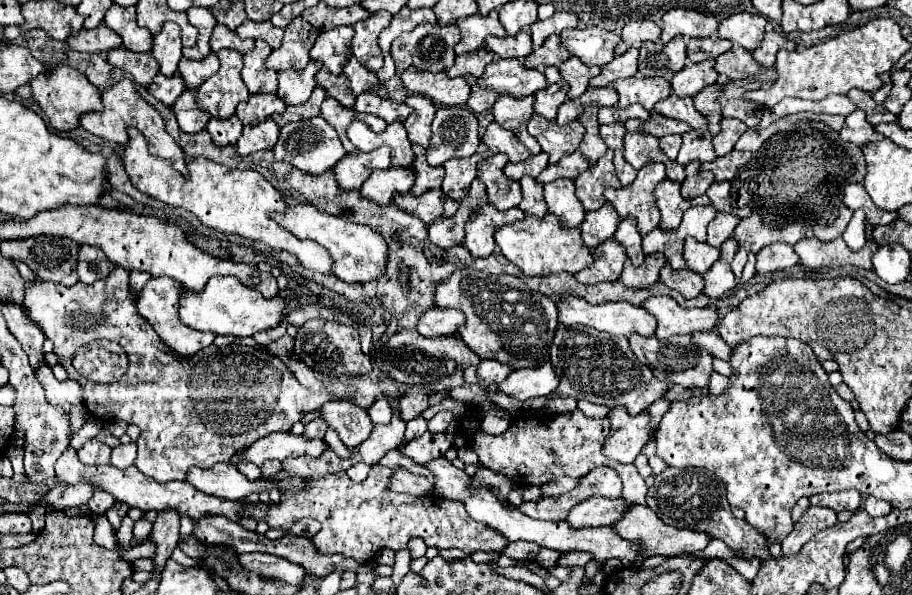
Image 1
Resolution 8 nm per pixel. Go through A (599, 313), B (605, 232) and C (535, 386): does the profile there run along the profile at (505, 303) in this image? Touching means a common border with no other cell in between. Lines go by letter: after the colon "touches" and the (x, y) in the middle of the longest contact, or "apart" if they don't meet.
A: touches (557, 309)
B: apart
C: touches (531, 367)

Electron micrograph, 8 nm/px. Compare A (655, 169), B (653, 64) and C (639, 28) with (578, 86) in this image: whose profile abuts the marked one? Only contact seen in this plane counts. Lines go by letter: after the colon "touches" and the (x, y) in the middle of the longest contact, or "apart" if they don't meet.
A: apart
B: apart
C: apart

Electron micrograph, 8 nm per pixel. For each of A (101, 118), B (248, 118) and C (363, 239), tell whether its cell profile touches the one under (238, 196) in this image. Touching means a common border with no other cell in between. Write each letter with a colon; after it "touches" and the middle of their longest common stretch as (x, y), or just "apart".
A: touches (156, 155)
B: apart
C: touches (297, 236)

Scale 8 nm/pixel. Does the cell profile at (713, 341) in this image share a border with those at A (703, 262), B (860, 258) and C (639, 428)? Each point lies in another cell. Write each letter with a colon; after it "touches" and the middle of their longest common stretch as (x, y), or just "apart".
A: apart
B: apart
C: apart

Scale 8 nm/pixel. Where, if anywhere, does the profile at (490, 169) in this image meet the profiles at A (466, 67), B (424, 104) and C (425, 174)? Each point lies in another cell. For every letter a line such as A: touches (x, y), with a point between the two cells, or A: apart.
A: apart
B: apart
C: apart

